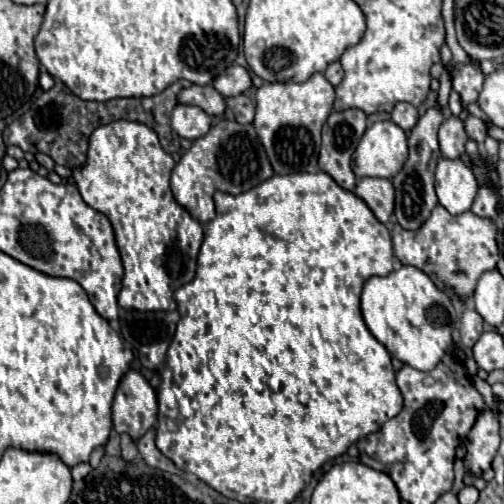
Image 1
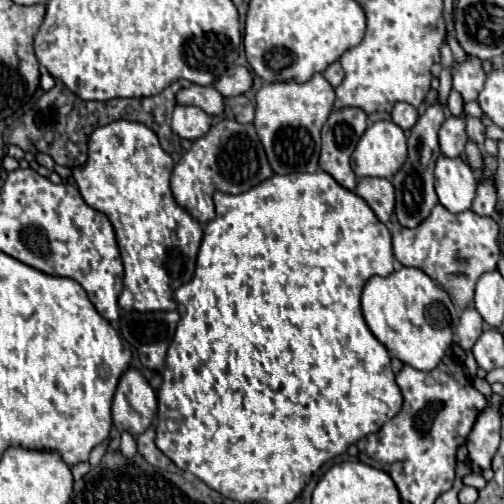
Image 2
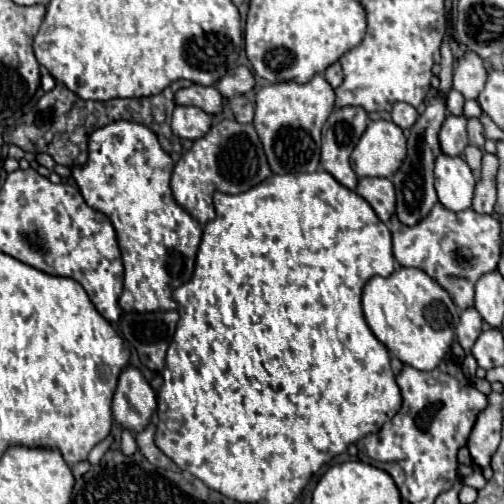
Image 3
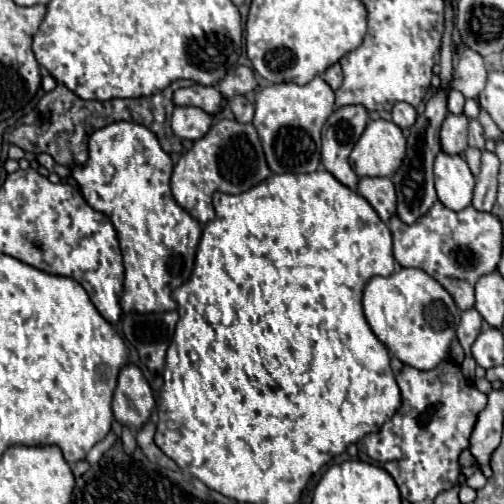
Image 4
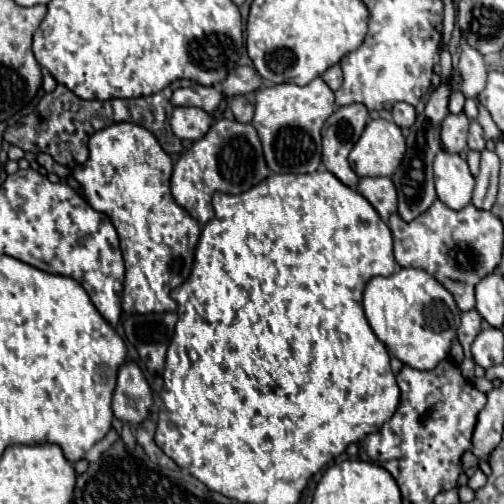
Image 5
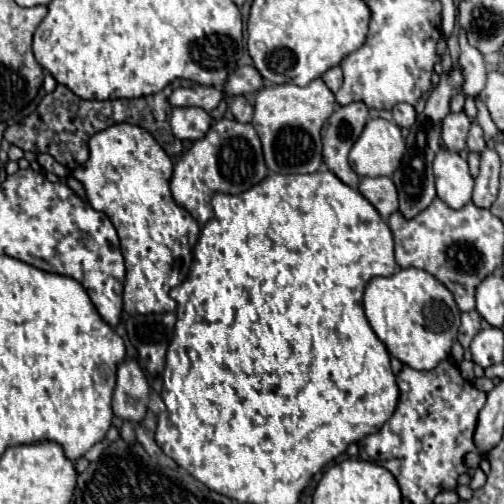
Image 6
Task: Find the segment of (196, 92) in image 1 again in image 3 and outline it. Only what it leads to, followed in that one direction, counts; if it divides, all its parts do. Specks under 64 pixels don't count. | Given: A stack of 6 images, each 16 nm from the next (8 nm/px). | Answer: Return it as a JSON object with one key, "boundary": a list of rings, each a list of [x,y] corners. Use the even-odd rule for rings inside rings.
{"boundary":[[[192,84],[190,88],[182,88],[176,92],[176,104],[184,106],[198,106],[206,114],[218,116],[224,108],[223,96],[215,86],[201,86]]]}

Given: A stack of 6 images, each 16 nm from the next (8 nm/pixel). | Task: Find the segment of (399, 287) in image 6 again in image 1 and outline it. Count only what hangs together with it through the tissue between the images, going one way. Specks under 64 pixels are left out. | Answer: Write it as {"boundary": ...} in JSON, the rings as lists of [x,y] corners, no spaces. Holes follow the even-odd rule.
{"boundary":[[[402,264],[398,270],[380,278],[366,280],[360,296],[362,318],[374,338],[386,346],[390,356],[416,370],[432,370],[452,344],[452,330],[460,322],[450,296],[416,266]]]}

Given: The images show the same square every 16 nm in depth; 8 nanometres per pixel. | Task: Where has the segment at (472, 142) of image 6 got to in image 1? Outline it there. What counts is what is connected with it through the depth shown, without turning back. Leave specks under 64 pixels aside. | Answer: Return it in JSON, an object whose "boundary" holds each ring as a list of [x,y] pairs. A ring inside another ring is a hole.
{"boundary":[[[468,116],[468,120],[466,120],[466,132],[468,132],[468,136],[474,138],[478,144],[482,144],[484,138],[486,138],[486,126],[484,126],[484,122],[482,122],[480,118],[476,118],[476,116]]]}

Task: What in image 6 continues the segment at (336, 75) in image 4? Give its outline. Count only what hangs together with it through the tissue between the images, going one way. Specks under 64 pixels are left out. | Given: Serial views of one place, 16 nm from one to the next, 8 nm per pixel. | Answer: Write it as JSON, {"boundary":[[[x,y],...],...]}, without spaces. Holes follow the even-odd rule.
{"boundary":[[[332,66],[330,70],[326,70],[324,76],[322,76],[322,80],[328,84],[328,88],[332,92],[336,92],[342,86],[342,70],[340,70],[340,66]]]}

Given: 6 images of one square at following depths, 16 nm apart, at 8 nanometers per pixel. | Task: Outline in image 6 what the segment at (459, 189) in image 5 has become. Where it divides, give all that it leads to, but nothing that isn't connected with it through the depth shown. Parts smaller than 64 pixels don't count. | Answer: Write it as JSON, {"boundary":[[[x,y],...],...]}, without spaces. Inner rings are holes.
{"boundary":[[[440,148],[440,152],[434,158],[434,176],[438,182],[438,198],[444,200],[450,208],[464,208],[464,204],[472,200],[474,178],[470,176],[468,162],[460,154]]]}

